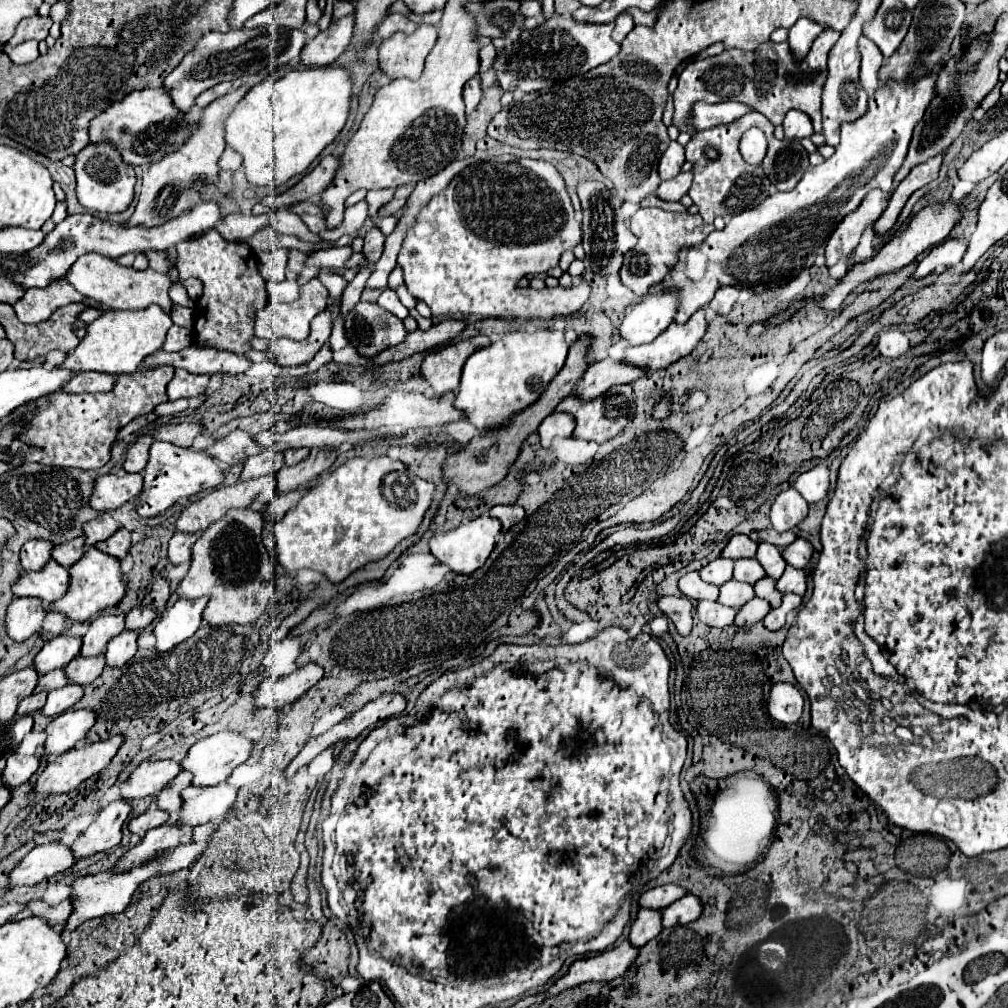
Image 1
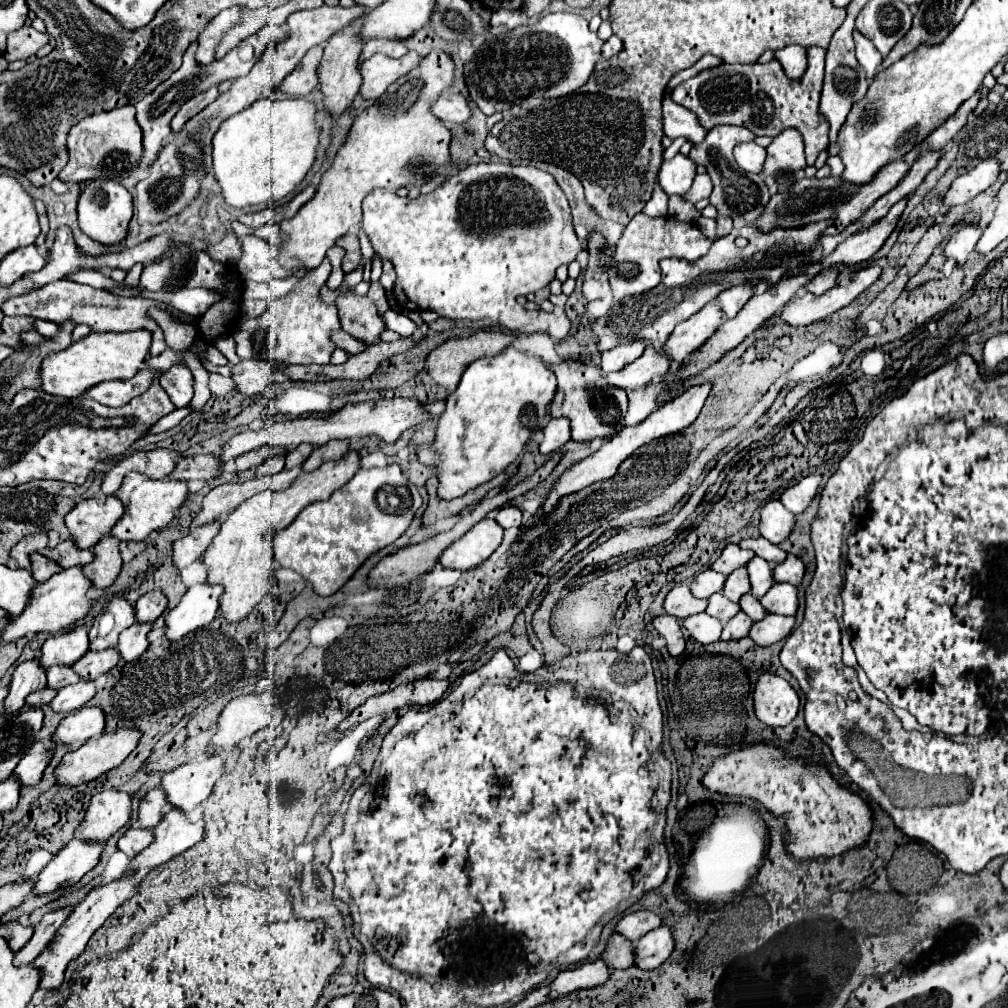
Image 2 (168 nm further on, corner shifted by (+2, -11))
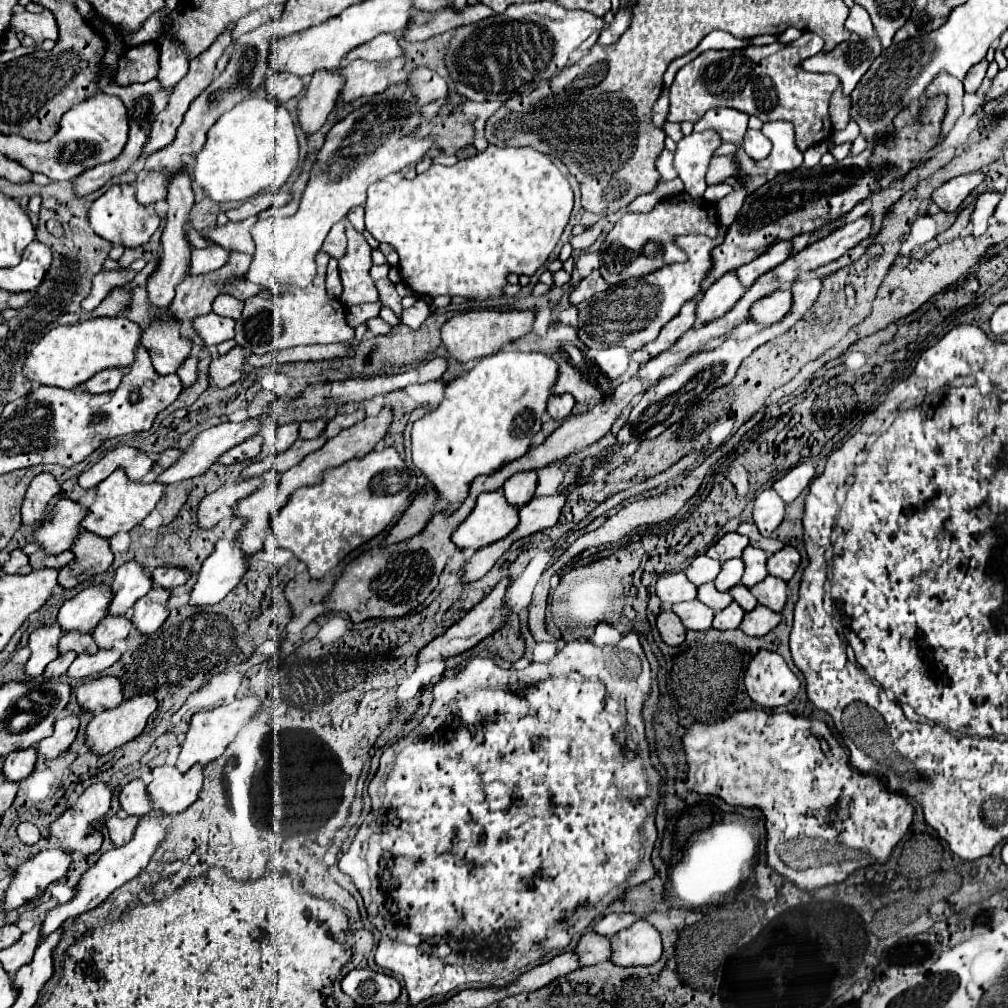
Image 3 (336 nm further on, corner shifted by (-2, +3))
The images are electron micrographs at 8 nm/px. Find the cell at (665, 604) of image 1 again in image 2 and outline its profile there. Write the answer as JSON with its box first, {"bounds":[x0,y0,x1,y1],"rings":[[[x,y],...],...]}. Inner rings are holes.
{"bounds":[654,614,684,656],"rings":[[[664,614],[654,618],[654,628],[656,632],[666,640],[666,648],[670,656],[680,656],[684,650],[684,634],[682,634],[682,626],[678,624],[676,618]]]}

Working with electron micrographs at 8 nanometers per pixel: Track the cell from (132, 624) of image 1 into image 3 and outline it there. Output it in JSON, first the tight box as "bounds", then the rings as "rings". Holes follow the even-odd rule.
{"bounds":[152,568,190,590],"rings":[[[156,568],[152,572],[154,586],[166,588],[166,590],[174,590],[176,586],[182,586],[188,578],[190,574],[184,568]]]}

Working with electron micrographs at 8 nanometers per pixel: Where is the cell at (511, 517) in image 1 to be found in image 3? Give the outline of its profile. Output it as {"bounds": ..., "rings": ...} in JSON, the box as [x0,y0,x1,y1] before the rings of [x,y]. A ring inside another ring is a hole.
{"bounds":[504,472,536,508],"rings":[[[520,472],[504,482],[504,496],[508,504],[514,508],[524,506],[528,500],[532,500],[536,490],[536,472]]]}

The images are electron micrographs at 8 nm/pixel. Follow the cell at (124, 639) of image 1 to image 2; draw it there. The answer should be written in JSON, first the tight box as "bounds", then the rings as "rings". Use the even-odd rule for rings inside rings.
{"bounds":[118,622,152,660],"rings":[[[136,622],[130,628],[126,628],[120,634],[120,642],[118,642],[118,652],[122,656],[122,660],[136,660],[146,648],[148,648],[148,632],[150,632],[152,624],[144,624],[144,622]]]}

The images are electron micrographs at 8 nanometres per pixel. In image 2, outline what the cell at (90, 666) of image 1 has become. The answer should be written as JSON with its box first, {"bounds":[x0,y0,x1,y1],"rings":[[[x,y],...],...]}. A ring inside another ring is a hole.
{"bounds":[72,648,120,680],"rings":[[[108,648],[108,650],[84,654],[72,668],[76,668],[76,672],[80,672],[84,680],[96,680],[108,670],[112,670],[118,664],[118,660],[120,660],[120,652],[116,648]]]}

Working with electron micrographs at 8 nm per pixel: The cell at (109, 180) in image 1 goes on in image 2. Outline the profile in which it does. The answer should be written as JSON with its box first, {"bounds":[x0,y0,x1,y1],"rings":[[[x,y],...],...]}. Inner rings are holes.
{"bounds":[78,180,132,246],"rings":[[[92,180],[82,188],[78,226],[92,240],[96,240],[104,246],[120,244],[128,234],[130,218],[132,218],[132,196],[120,182],[116,182],[116,180]]]}

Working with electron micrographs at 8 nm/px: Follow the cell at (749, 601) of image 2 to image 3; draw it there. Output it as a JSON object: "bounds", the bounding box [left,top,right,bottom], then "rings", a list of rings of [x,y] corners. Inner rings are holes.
{"bounds":[730,584,758,612],"rings":[[[736,584],[736,586],[732,586],[732,590],[730,590],[730,596],[746,610],[746,612],[750,612],[750,610],[754,610],[754,606],[758,604],[756,602],[756,598],[752,598],[752,592],[750,592],[750,588],[746,588],[744,584]]]}

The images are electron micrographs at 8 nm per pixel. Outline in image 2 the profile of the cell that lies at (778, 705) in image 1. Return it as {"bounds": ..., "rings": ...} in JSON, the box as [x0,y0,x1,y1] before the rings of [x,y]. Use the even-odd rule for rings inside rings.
{"bounds":[754,674,798,726],"rings":[[[760,674],[754,688],[754,714],[766,726],[786,726],[798,714],[796,690],[778,674]]]}

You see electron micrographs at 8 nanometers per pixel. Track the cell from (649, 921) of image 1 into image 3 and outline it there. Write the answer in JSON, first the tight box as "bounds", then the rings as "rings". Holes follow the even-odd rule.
{"bounds":[576,932,612,966],"rings":[[[586,932],[580,938],[576,952],[580,954],[580,964],[590,966],[590,964],[610,960],[612,958],[612,944],[610,944],[608,936],[600,936],[598,932]]]}

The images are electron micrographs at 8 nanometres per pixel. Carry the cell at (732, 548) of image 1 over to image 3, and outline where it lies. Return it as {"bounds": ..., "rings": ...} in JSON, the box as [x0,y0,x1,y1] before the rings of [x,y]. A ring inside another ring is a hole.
{"bounds":[706,532,748,562],"rings":[[[728,532],[712,548],[708,548],[706,556],[714,558],[714,560],[720,560],[720,562],[726,562],[730,558],[740,558],[742,550],[746,546],[748,546],[748,538],[740,536],[738,532]]]}

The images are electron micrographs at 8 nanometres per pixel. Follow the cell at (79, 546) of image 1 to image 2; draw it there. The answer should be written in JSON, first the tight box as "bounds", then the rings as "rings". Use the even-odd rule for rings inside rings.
{"bounds":[30,554,62,582],"rings":[[[32,554],[30,556],[30,572],[32,572],[32,576],[34,576],[34,580],[38,580],[38,582],[44,582],[44,580],[48,580],[50,576],[54,576],[56,572],[60,572],[62,568],[60,566],[56,566],[52,560],[48,560],[46,556],[42,556],[42,554]]]}

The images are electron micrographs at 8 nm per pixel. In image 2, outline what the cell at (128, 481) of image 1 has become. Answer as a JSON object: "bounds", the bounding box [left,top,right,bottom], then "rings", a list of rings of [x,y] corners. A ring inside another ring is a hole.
{"bounds":[66,496,120,548],"rings":[[[108,496],[106,504],[98,504],[94,498],[78,502],[66,514],[66,528],[70,532],[70,540],[76,548],[92,548],[102,536],[108,534],[108,528],[116,524],[120,518],[120,504],[116,504],[116,496]]]}

